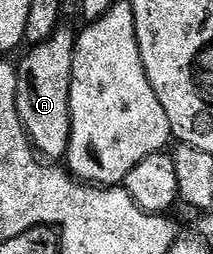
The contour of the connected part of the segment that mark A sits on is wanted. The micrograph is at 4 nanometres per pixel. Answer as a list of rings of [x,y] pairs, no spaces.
[[[59,27],[43,43],[32,46],[17,71],[17,110],[33,148],[45,159],[64,158],[71,139],[71,71],[77,38],[74,30]]]

